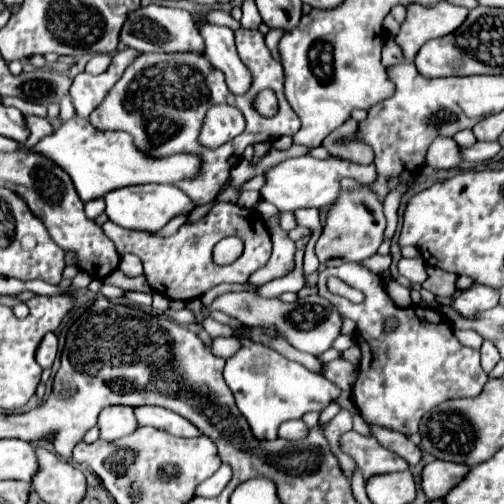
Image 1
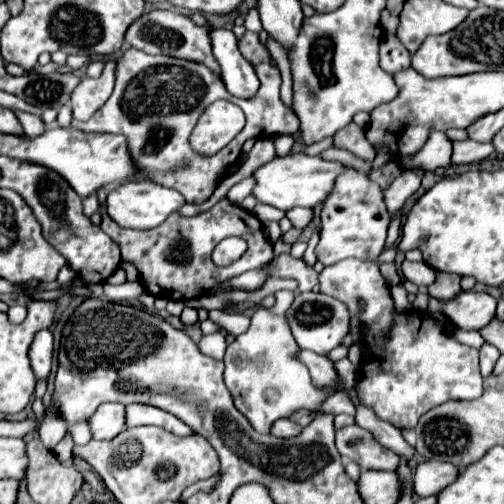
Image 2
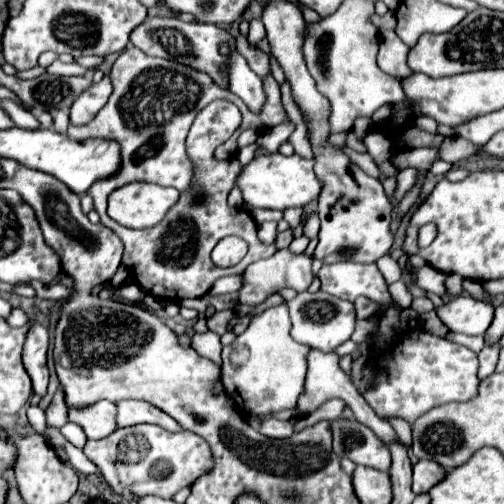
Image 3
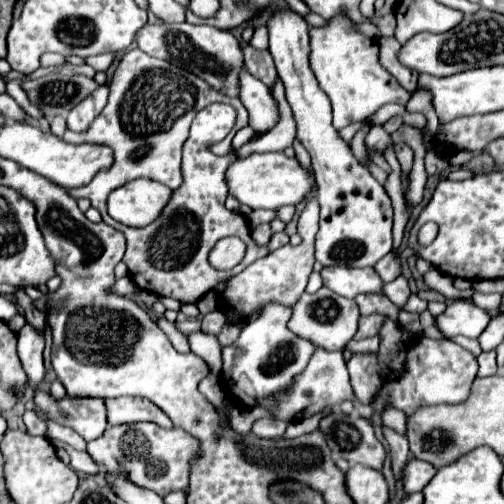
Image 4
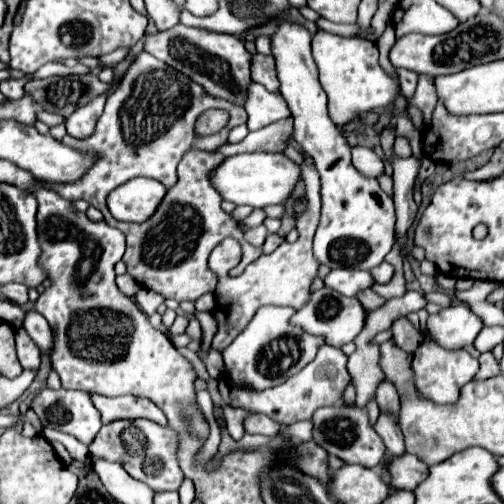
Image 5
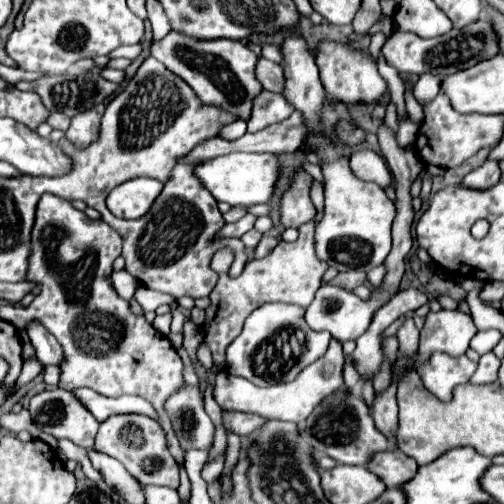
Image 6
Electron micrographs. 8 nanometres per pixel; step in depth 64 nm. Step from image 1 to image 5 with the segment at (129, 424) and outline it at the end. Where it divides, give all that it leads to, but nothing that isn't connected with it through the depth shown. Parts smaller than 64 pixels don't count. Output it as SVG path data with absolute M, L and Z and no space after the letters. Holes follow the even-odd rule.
M44 388L34 396L30 408L36 412L36 416L40 418L40 424L44 428L54 428L54 430L60 430L64 434L70 434L70 436L74 436L76 440L80 440L86 446L92 444L98 430L102 428L100 414L94 408L88 392L74 392L74 390L62 390L62 388L60 390Z

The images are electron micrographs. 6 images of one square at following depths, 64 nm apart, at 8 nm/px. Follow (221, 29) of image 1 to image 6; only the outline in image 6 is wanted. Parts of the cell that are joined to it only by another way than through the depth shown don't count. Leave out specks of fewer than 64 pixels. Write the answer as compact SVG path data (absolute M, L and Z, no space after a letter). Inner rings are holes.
M262 92L252 108L252 116L248 120L248 130L262 130L270 124L278 124L280 120L286 120L292 114L292 104L282 94Z

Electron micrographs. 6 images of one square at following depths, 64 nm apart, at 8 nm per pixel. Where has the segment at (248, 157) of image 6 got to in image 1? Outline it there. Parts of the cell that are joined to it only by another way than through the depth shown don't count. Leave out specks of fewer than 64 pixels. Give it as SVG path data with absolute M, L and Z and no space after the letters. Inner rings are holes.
M312 156L290 158L264 172L266 182L260 188L260 198L274 204L280 212L330 206L340 192L340 178L344 176L350 176L360 184L372 184L376 180L376 168L372 164L362 166L362 164L354 164L350 160L340 160L340 158L326 158L326 160L318 160Z

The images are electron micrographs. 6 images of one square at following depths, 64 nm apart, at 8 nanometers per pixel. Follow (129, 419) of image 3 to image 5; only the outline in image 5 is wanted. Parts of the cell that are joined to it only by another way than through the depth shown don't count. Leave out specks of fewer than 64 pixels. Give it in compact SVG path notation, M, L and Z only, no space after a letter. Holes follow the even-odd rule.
M90 394L90 396L104 424L120 418L148 418L160 426L166 426L164 412L160 412L160 408L156 408L156 404L152 404L148 398L140 398L140 396L108 398L100 394Z

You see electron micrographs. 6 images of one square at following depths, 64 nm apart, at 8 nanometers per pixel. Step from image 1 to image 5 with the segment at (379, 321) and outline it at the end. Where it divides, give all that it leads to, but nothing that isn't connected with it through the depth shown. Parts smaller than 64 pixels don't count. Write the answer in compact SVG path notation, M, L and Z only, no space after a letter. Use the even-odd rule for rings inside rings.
M338 268L326 276L324 284L332 290L338 290L344 296L356 296L360 290L370 288L374 284L374 280L372 280L370 272L352 270L352 268ZM424 342L414 352L412 368L416 372L416 388L418 394L436 402L436 404L452 404L458 400L460 388L474 378L478 372L478 360L472 358L466 350L444 350L434 342Z

